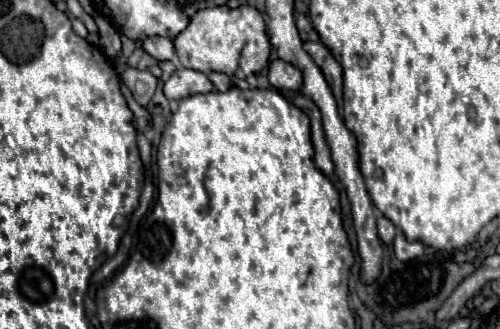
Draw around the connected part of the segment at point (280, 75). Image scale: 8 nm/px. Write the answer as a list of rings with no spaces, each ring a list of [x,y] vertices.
[[[274,60],[270,62],[270,72],[268,72],[268,80],[274,88],[278,90],[292,90],[298,92],[302,88],[302,72],[284,62],[284,60]]]

